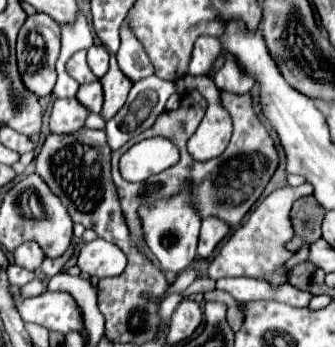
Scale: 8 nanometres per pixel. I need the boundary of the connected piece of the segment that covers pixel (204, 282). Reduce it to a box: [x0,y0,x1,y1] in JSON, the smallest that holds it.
[182,276,216,297]

